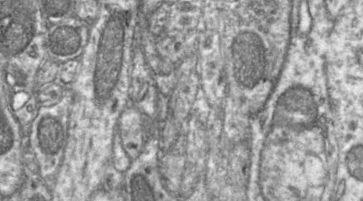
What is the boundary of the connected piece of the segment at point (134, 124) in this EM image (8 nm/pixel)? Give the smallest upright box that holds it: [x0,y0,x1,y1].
[117,104,146,160]

